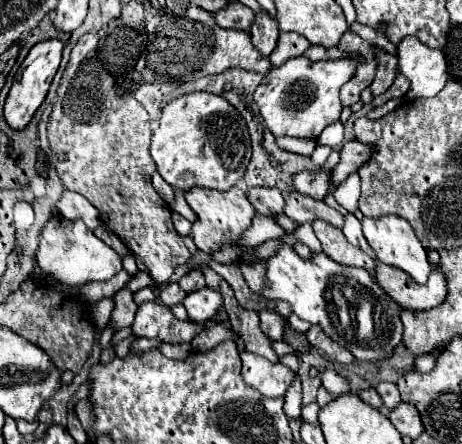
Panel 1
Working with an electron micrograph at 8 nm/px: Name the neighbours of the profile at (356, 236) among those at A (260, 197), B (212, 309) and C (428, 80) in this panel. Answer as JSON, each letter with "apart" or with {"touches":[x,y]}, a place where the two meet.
{"A":"apart","B":"apart","C":"apart"}

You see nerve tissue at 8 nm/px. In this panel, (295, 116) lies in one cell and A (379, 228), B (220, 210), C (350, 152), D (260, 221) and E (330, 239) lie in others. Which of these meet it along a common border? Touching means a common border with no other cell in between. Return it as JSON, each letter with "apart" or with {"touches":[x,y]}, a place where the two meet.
{"A":"apart","B":"apart","C":"apart","D":"apart","E":"apart"}

